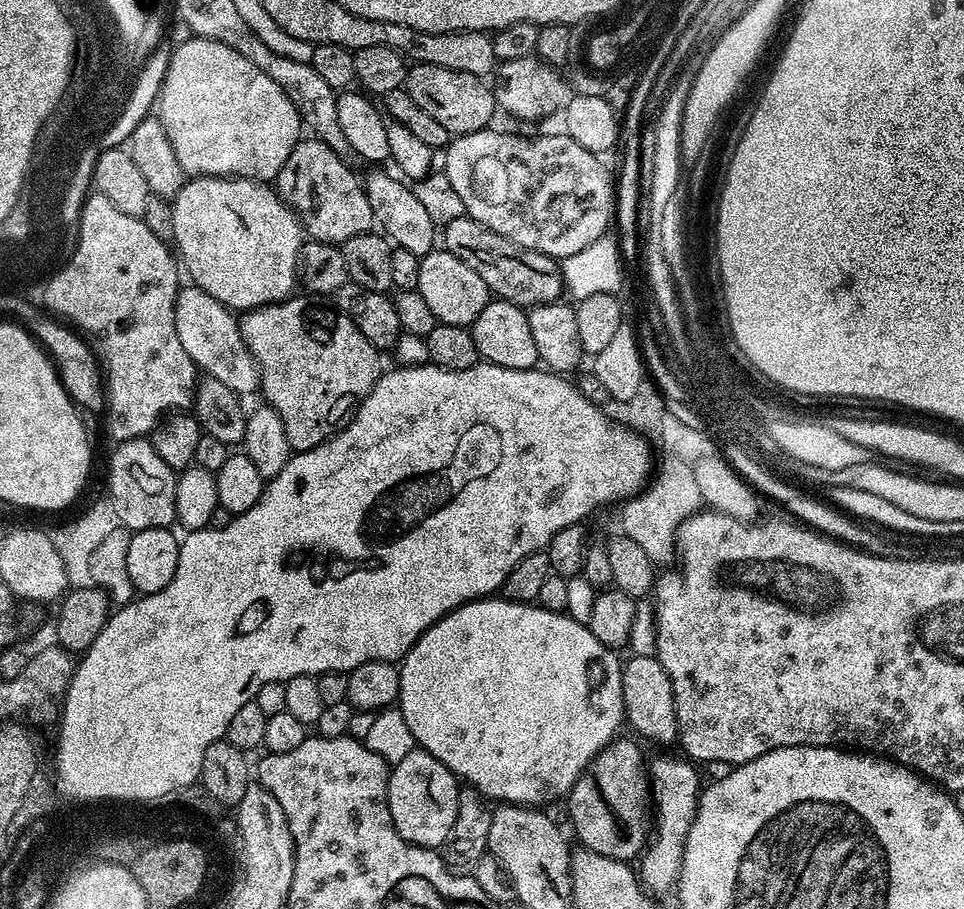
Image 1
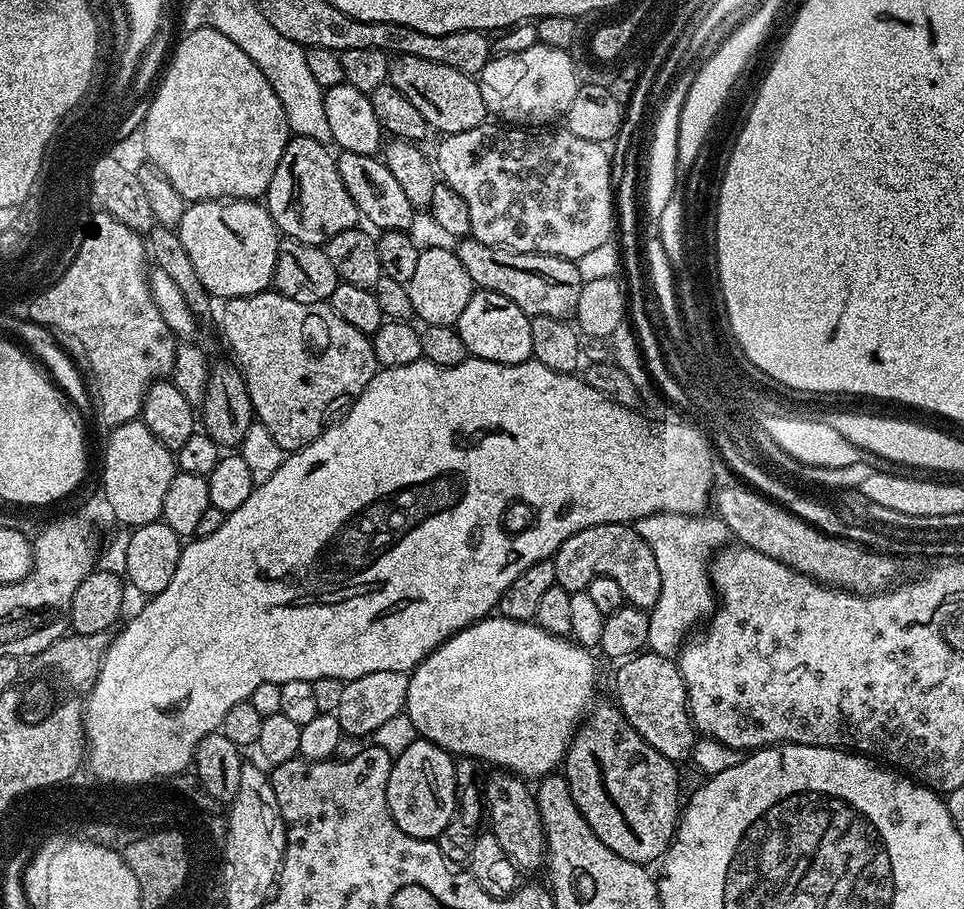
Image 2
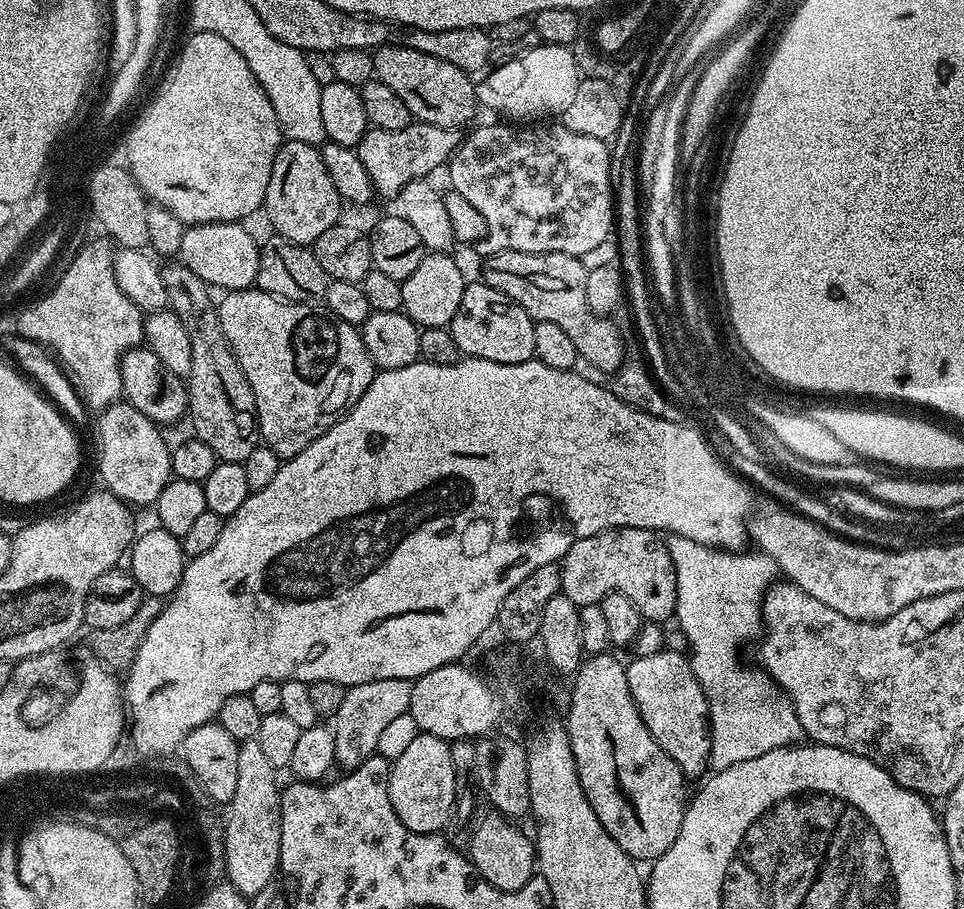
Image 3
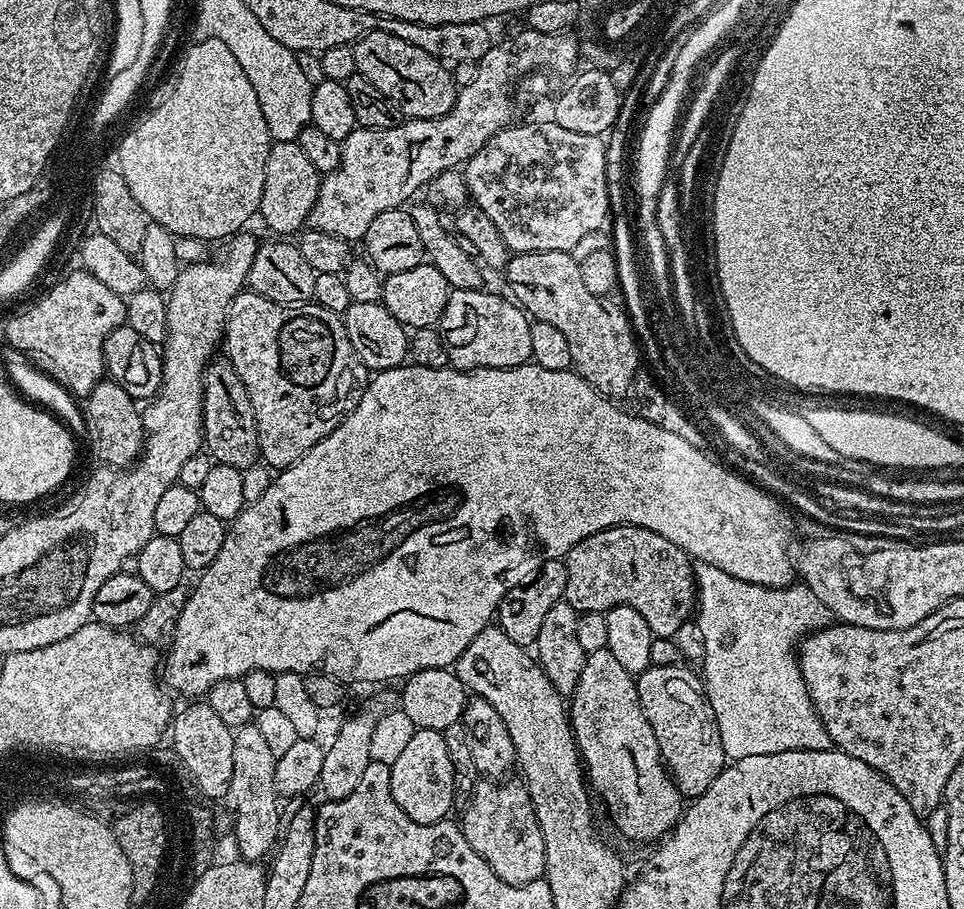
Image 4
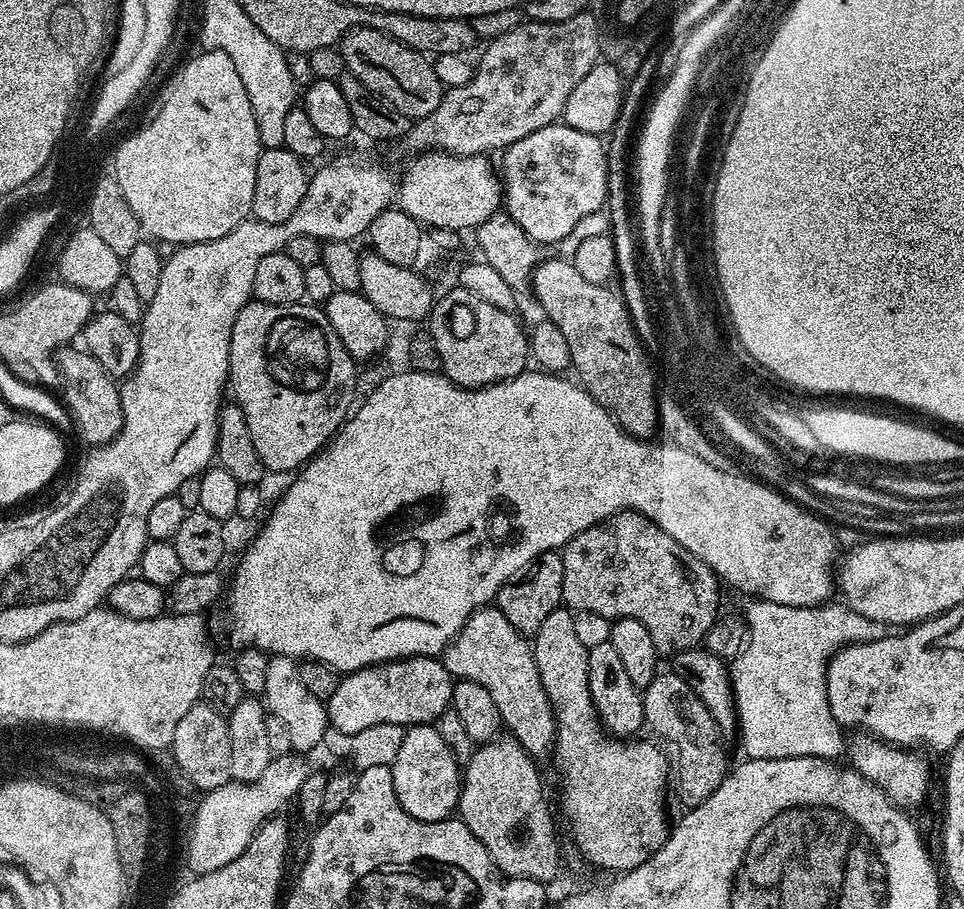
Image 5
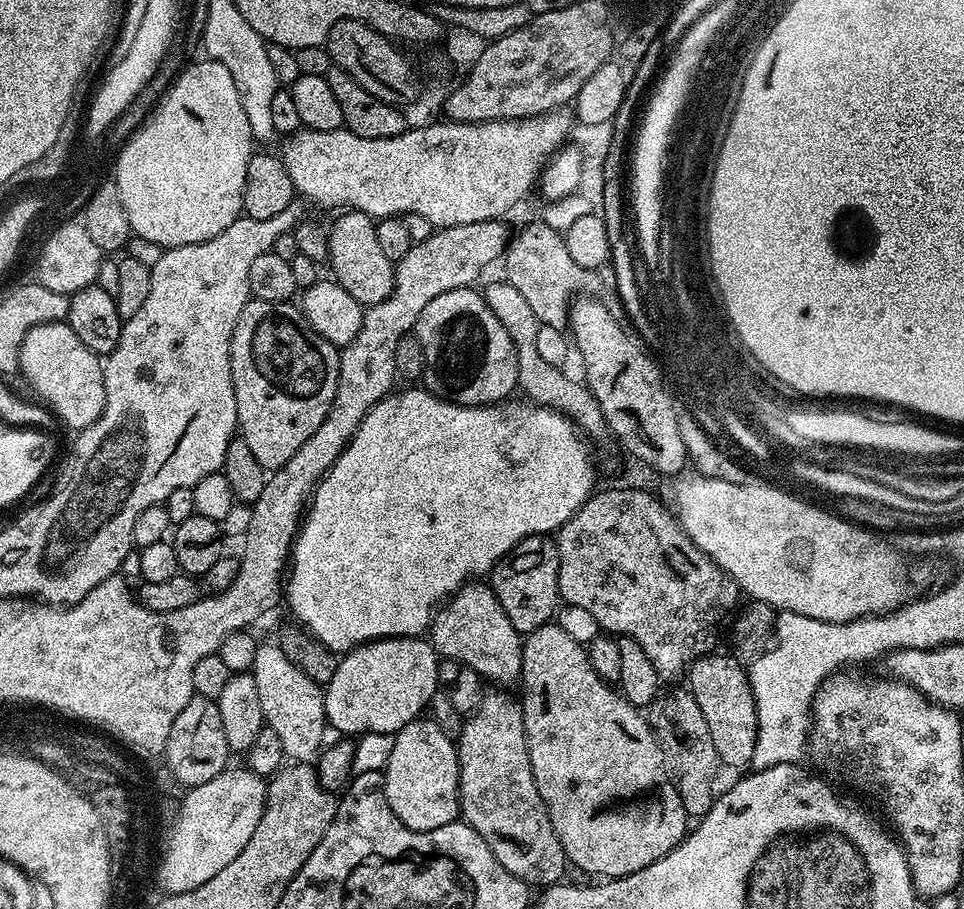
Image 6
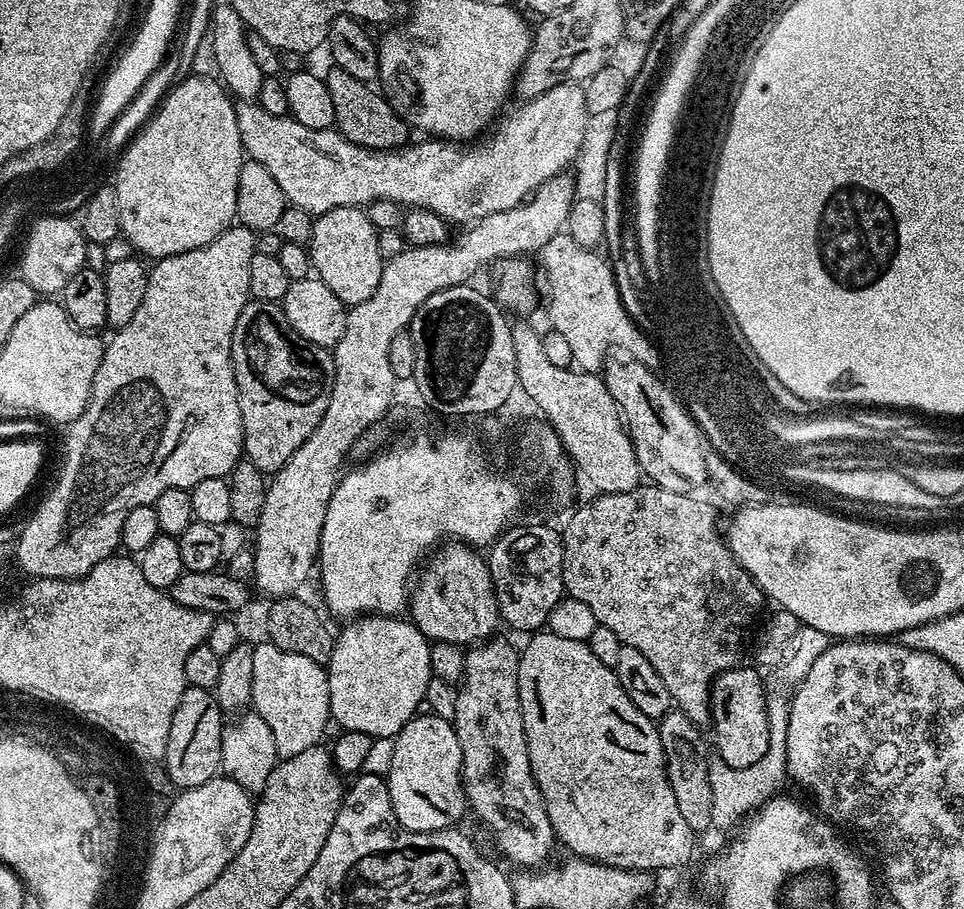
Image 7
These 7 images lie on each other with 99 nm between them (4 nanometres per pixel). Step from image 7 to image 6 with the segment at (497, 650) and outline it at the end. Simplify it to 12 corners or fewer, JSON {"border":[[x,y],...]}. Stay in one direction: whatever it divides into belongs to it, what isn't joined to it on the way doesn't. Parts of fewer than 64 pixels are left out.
{"border":[[521,701],[460,731],[460,816],[523,884],[565,879]]}

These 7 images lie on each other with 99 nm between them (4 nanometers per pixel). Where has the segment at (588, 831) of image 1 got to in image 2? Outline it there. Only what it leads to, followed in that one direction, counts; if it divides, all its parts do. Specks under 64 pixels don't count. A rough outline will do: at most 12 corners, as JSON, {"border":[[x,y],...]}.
{"border":[[597,703],[562,775],[626,862],[667,853],[677,765]]}

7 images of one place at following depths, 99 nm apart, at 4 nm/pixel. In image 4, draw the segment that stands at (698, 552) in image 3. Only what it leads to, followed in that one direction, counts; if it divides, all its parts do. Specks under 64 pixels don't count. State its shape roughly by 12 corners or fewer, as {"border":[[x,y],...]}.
{"border":[[697,563],[704,692],[729,761],[833,747],[798,642],[802,582]]}

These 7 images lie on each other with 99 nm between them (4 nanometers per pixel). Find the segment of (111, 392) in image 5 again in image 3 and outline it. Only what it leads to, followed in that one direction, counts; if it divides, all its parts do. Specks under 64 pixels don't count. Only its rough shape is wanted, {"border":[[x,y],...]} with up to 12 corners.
{"border":[[130,403],[95,417],[103,487],[155,505],[170,444]]}

